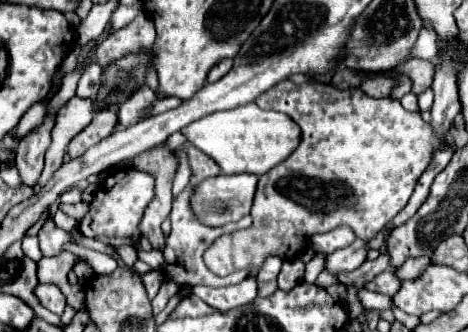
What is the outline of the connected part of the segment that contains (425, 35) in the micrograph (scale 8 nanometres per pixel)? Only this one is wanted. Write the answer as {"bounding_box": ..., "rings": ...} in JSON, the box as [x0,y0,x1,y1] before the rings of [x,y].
{"bounding_box":[412,25,438,61],"rings":[[[424,25],[422,31],[420,31],[420,37],[418,37],[418,41],[416,41],[414,49],[412,49],[412,55],[432,61],[436,53],[438,53],[438,39],[434,35],[434,29]]]}

